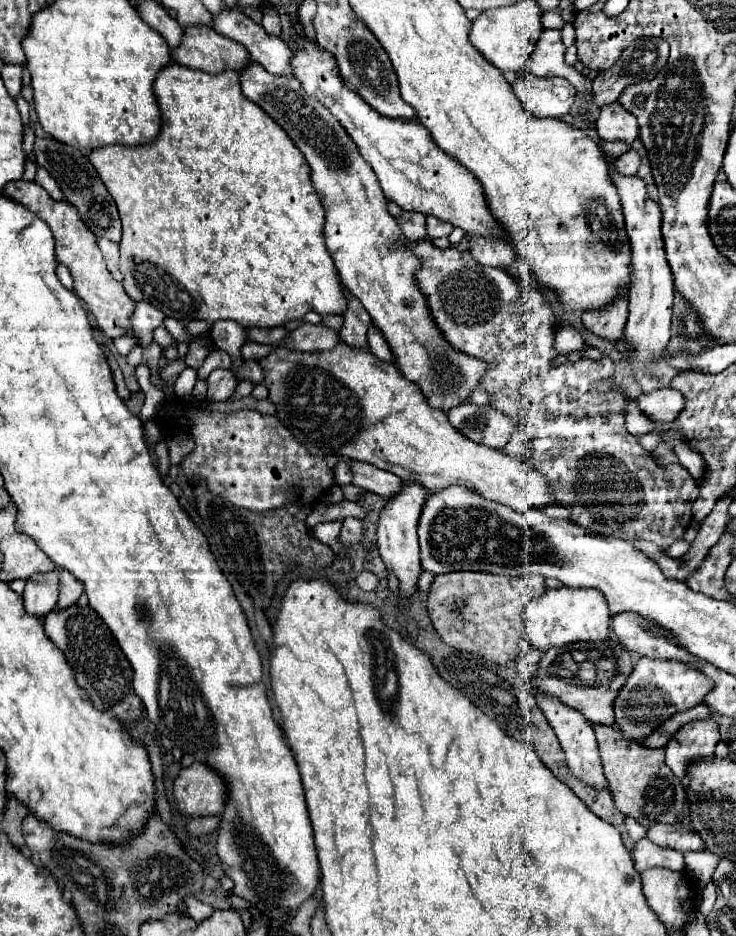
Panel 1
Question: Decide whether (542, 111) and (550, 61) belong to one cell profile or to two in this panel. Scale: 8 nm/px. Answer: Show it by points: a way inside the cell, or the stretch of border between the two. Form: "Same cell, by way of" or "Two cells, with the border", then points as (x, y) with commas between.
Two cells, with the border (526, 70), (539, 77), (566, 78), (566, 80), (570, 82), (572, 86), (574, 86), (577, 93)

